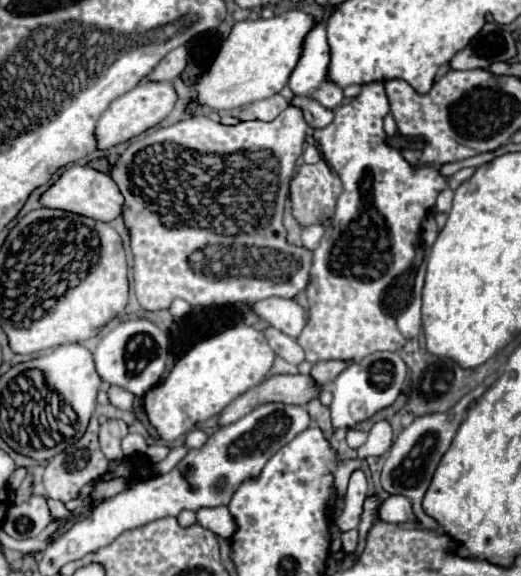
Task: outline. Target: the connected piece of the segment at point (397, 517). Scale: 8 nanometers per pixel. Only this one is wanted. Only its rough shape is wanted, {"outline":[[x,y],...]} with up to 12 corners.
{"outline":[[389,496],[383,502],[381,520],[403,524],[415,520],[405,496]]}

